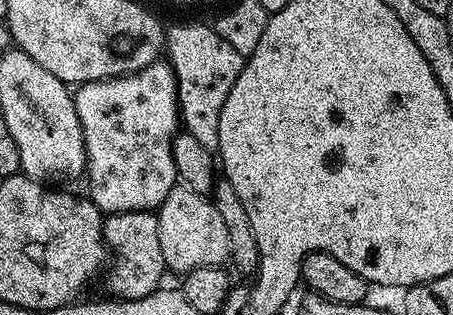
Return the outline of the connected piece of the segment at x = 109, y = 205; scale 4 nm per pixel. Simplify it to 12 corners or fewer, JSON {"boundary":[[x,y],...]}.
{"boundary":[[165,59],[73,89],[89,200],[157,210],[179,183]]}

